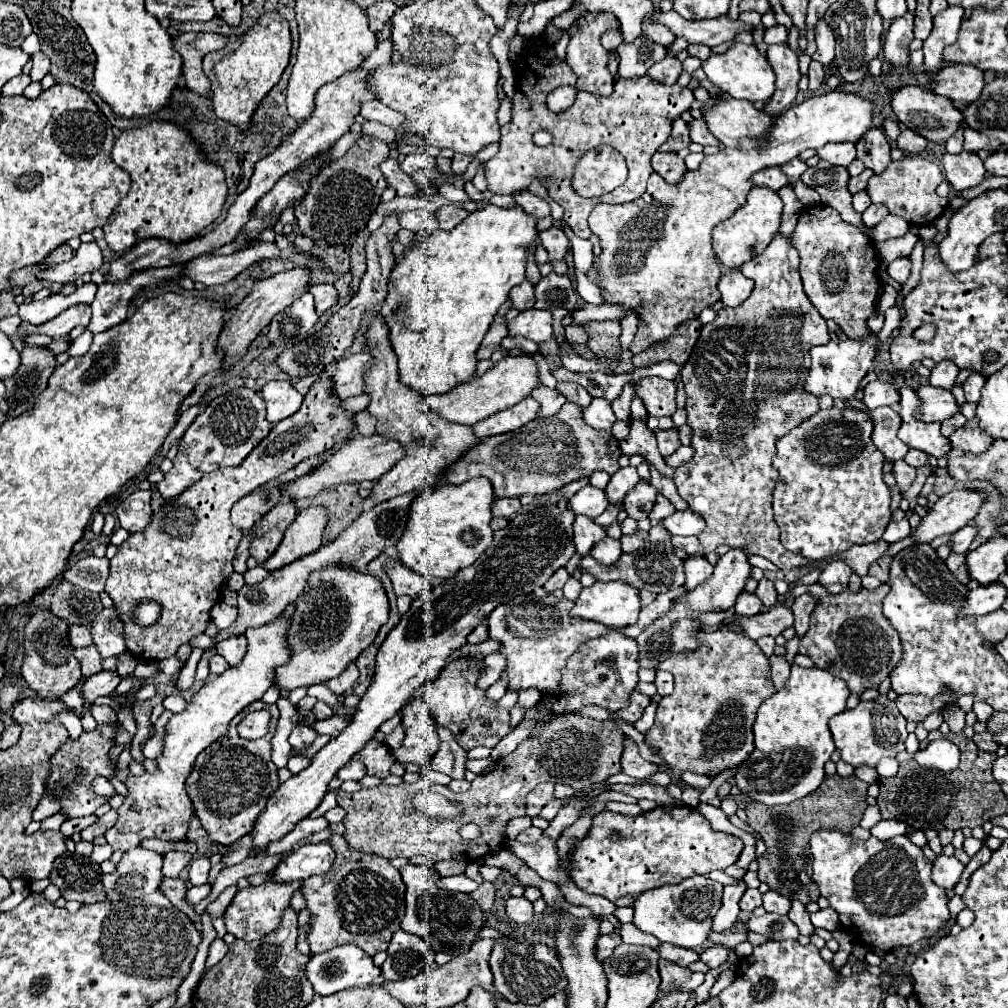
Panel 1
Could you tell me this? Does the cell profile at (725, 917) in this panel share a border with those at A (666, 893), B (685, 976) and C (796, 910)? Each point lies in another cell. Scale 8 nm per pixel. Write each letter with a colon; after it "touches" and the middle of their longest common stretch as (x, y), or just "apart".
A: touches (718, 909)
B: apart
C: apart

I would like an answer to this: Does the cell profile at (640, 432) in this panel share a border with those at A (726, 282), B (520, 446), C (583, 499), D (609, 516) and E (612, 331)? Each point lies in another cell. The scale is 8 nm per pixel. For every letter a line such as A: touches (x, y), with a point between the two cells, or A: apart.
A: apart
B: touches (619, 447)
C: apart
D: apart
E: apart

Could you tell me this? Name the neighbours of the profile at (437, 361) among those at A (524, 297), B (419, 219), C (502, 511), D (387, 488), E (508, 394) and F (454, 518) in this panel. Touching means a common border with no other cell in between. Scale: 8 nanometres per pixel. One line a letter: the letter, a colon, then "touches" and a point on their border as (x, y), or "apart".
A: touches (513, 287)
B: touches (430, 232)
C: apart
D: touches (396, 357)
E: touches (445, 391)
F: apart

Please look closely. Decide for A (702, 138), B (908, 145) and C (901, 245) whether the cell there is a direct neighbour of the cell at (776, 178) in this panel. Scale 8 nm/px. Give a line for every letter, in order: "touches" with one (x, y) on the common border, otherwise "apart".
A: apart
B: apart
C: apart

